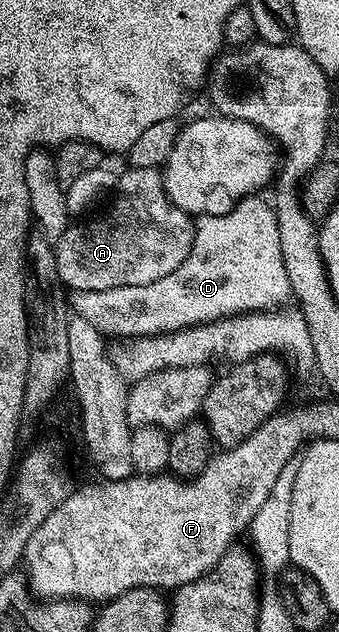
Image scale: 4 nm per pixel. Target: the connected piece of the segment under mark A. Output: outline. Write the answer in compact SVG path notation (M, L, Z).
M128 166L126 170L124 175L118 176L117 190L110 200L111 208L100 219L91 219L76 227L75 224L69 225L54 244L57 273L64 288L71 291L104 291L129 285L149 285L153 281L161 281L161 277L169 277L169 273L173 273L173 269L177 269L177 265L181 265L181 261L189 257L196 220L171 203L171 198L163 187L162 170L158 167L132 166Z

